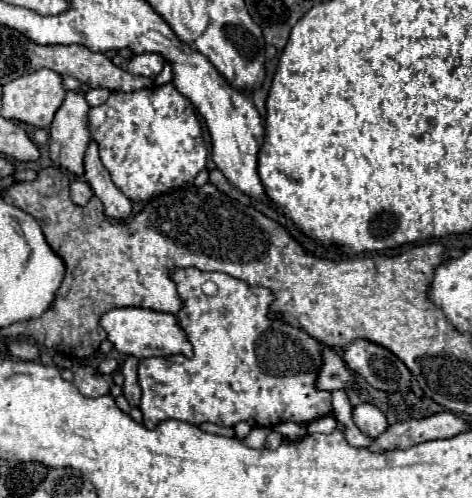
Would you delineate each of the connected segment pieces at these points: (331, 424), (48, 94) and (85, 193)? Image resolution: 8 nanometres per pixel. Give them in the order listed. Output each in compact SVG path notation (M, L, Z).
M325 416L321 420L313 420L313 424L307 426L309 432L321 432L321 434L331 434L337 428L337 420L333 416Z
M43 68L43 70L37 70L33 74L19 76L3 86L1 116L9 118L9 120L21 120L21 122L37 126L37 128L49 128L57 108L65 100L65 94L67 94L67 90L63 86L63 78L53 70Z
M75 180L75 182L71 184L71 200L73 200L77 206L85 206L91 196L93 196L93 192L91 192L91 188L89 188L87 182Z

